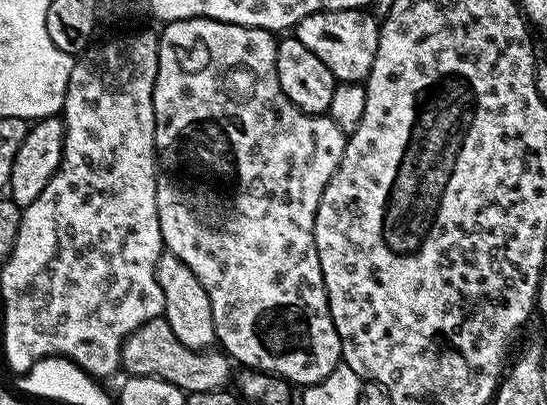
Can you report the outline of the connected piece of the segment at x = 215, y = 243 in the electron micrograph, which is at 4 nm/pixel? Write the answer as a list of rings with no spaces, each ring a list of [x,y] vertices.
[[[191,17],[190,19],[182,19],[181,21],[170,21],[161,29],[164,30],[159,30],[158,33],[160,46],[158,47],[158,79],[154,83],[154,123],[156,124],[156,159],[158,162],[156,171],[156,202],[158,203],[158,223],[162,231],[164,248],[167,252],[178,255],[178,259],[182,259],[182,263],[186,263],[186,267],[190,267],[190,271],[194,271],[194,275],[198,275],[198,283],[202,283],[202,287],[206,287],[206,295],[210,295],[210,307],[214,315],[214,327],[216,328],[216,339],[219,348],[233,362],[239,363],[241,361],[241,366],[283,378],[296,387],[298,385],[300,385],[299,387],[319,385],[322,379],[326,379],[336,369],[336,366],[341,364],[342,358],[340,356],[338,331],[334,327],[334,319],[330,315],[330,307],[328,306],[328,296],[324,290],[322,267],[318,263],[318,251],[314,243],[314,219],[318,211],[318,203],[322,199],[322,191],[326,187],[326,183],[330,183],[330,179],[334,175],[334,171],[344,154],[346,134],[338,127],[338,123],[332,121],[331,117],[314,113],[303,113],[301,109],[294,107],[294,103],[290,103],[290,99],[286,99],[286,95],[278,83],[278,71],[276,70],[277,38],[269,30],[231,25],[225,21],[215,21],[209,17]]]

